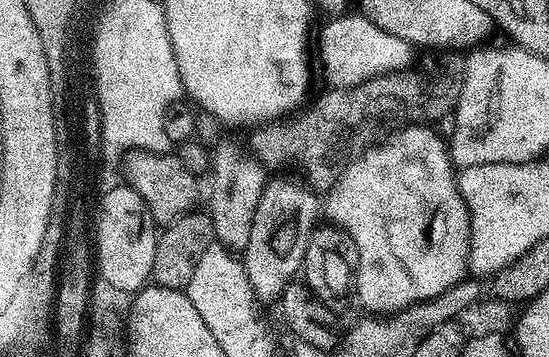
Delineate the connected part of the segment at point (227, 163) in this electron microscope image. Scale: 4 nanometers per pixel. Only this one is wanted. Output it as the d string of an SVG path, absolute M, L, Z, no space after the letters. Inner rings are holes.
M222 141L212 149L212 176L210 181L210 206L208 212L214 224L214 236L231 251L244 251L248 247L248 235L252 235L252 219L260 203L260 195L268 180L267 166L251 150L241 149L234 141Z

